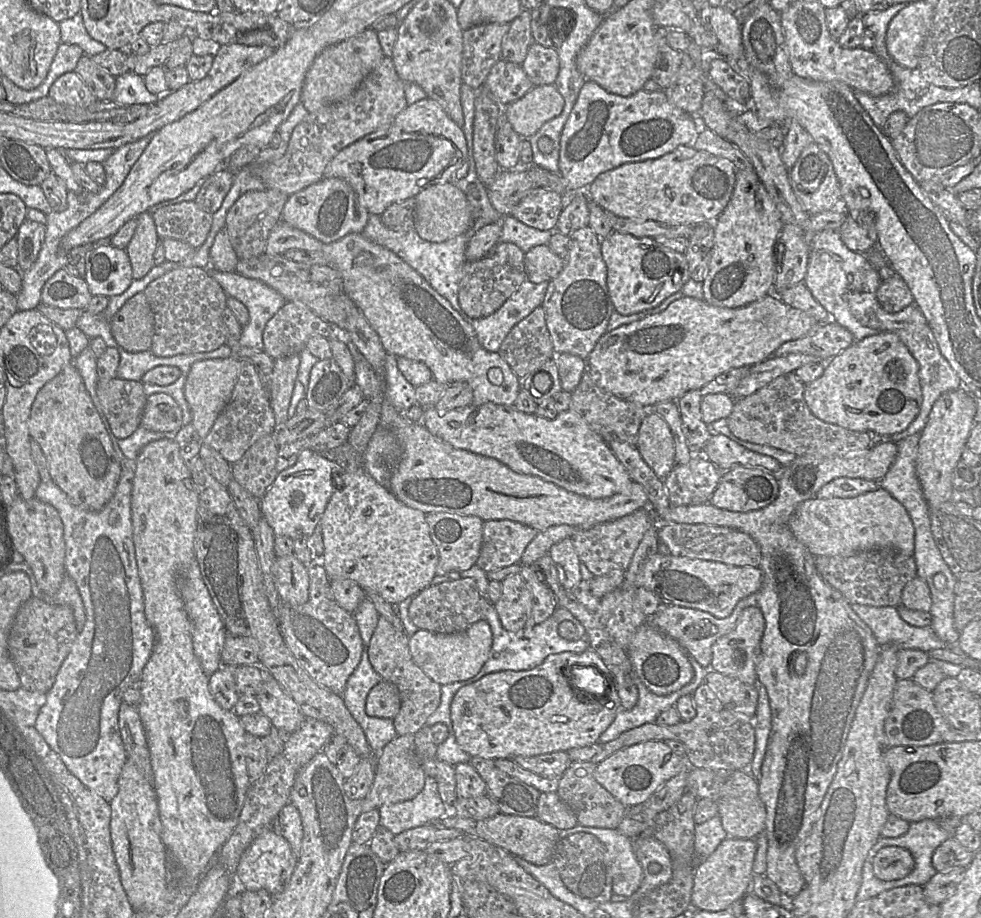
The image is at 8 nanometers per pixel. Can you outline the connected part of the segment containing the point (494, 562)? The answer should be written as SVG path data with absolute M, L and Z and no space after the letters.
M488 520L483 524L483 539L476 565L485 572L521 564L527 545L538 531L511 520Z

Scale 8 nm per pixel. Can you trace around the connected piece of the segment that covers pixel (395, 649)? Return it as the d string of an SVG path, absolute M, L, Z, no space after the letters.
M379 616L377 627L371 637L368 656L373 669L383 681L394 684L400 694L401 707L393 720L398 736L414 735L435 712L441 701L441 685L428 677L415 664L409 651L409 636L404 630L394 628L383 616Z

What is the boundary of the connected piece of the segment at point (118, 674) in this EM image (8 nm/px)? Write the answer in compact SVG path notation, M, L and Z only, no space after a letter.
M129 461L123 464L112 498L99 511L90 511L74 505L52 480L40 481L35 491L35 498L52 506L62 521L65 570L80 593L86 620L63 661L53 686L46 693L46 701L40 709L34 727L60 756L67 769L108 803L111 803L118 792L118 780L127 760L118 724L122 696L128 687L139 683L154 645L154 630L145 617L133 543L131 493L134 464L135 462Z

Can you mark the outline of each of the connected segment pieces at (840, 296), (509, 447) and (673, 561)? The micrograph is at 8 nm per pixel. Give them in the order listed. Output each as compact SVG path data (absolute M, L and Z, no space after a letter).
M824 230L814 235L810 242L807 271L803 283L830 314L832 321L846 328L855 341L882 332L893 332L905 344L919 365L923 399L919 413L911 424L904 431L890 436L888 440L897 443L908 436L920 434L935 401L943 393L963 386L958 374L942 355L919 307L913 302L896 313L883 310L876 298L876 291L881 283L879 273L869 263L864 253L848 249L841 240L839 232L835 230Z
M487 402L480 406L475 406L473 404L467 405L465 407L456 408L446 412L443 415L440 415L438 411L435 409L434 406L425 407L423 418L421 424L435 437L442 439L443 441L447 442L448 444L452 445L455 448L463 449L470 451L475 454L479 454L482 456L494 458L501 463L508 466L515 472L521 474L527 474L532 476L537 476L545 481L551 482L569 492L590 498L590 499L603 499L610 497L614 494L623 492L632 482L631 477L629 476L625 467L618 461L610 447L607 443L601 438L601 436L596 433L588 424L587 422L582 419L579 415L572 411L564 411L559 413L554 419L546 419L544 417L538 416L534 414L527 414L518 411L513 406L504 406L495 404L492 402Z
M654 554L636 576L635 587L651 591L661 606L694 608L716 618L726 618L743 598L756 593L762 584L758 567L738 567L716 561L692 559L682 556Z

